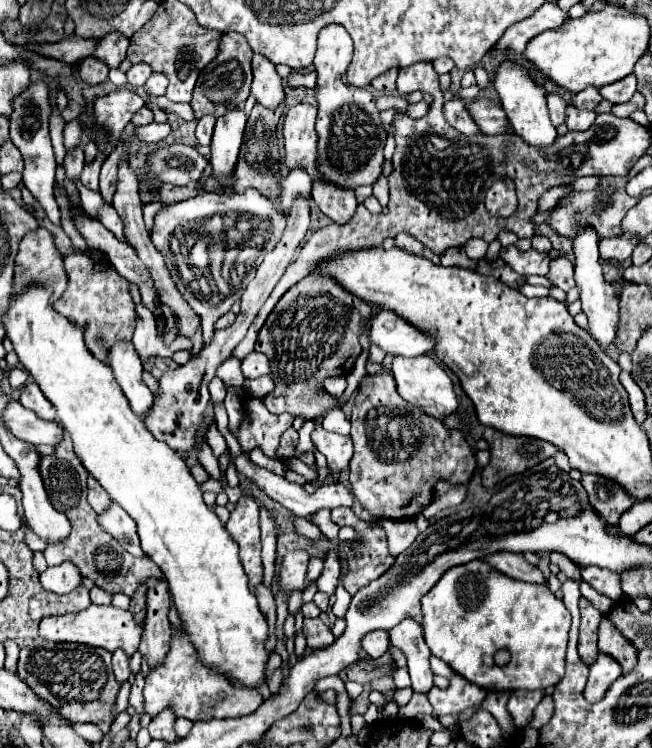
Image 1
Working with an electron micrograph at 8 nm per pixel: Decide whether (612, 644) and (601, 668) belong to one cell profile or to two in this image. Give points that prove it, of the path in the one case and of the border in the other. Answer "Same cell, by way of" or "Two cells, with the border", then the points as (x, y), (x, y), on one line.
Two cells, with the border (599, 652), (614, 657), (614, 659), (622, 666), (623, 674)

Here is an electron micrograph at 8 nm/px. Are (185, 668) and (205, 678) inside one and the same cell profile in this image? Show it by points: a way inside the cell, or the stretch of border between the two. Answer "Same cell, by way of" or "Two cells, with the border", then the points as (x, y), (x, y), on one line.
Same cell, by way of (195, 670)

